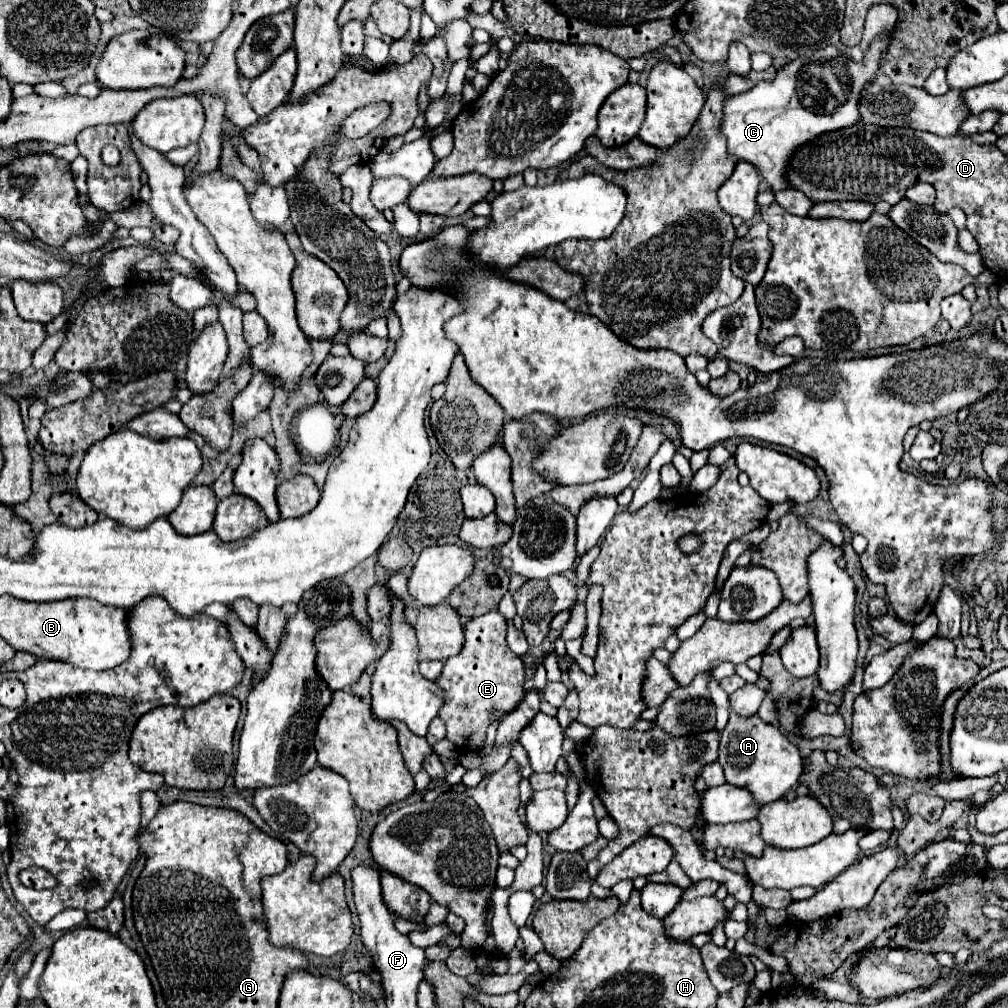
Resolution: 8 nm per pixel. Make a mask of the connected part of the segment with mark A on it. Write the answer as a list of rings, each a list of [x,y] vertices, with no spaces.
[[[729,710],[729,722],[721,732],[721,748],[719,748],[719,764],[725,770],[725,778],[729,784],[739,788],[749,788],[761,804],[775,802],[783,798],[789,790],[793,790],[803,774],[803,756],[797,744],[791,742],[787,734],[779,728],[763,722],[757,714],[755,716],[739,716],[737,712]]]

